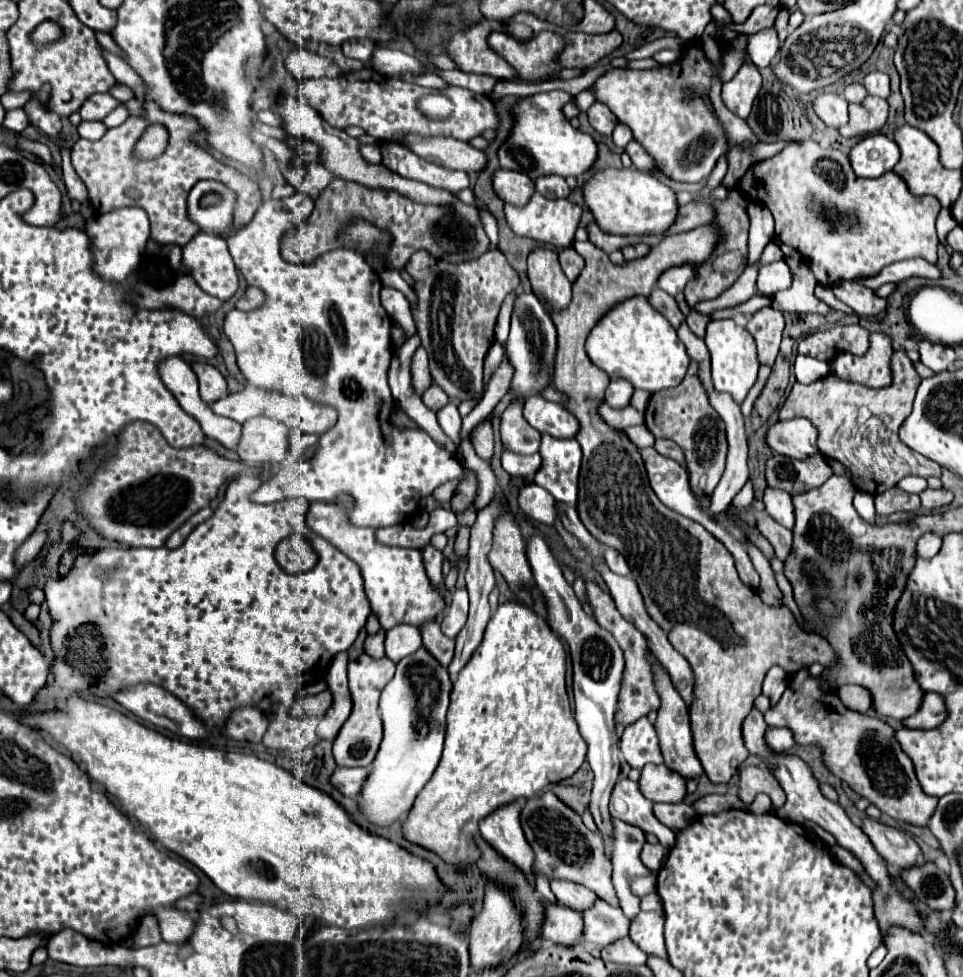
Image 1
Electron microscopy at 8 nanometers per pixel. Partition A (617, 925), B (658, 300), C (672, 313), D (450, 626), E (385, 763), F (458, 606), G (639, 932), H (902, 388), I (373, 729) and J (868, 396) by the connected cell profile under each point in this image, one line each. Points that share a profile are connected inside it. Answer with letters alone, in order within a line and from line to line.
A
B C
D F
E
G
H J
I

